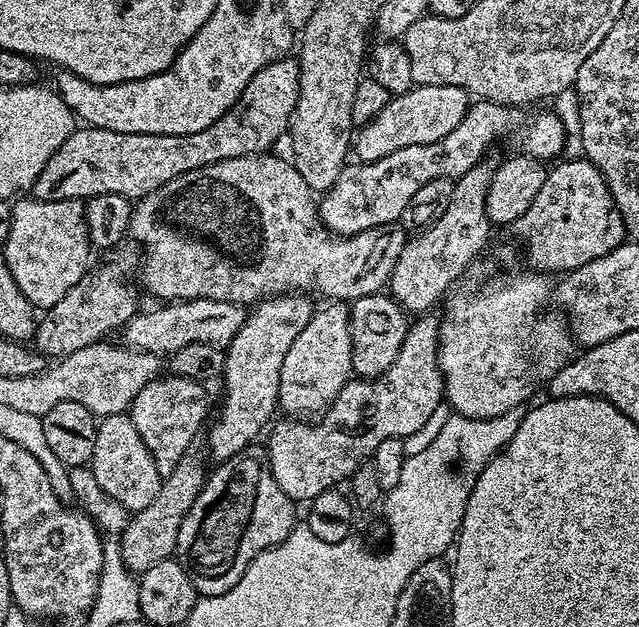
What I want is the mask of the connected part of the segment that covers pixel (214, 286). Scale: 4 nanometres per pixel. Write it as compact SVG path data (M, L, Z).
M264 153L262 155L246 155L233 157L225 161L217 161L208 167L193 169L189 173L181 173L181 177L173 177L161 189L153 189L143 199L138 200L131 209L130 238L135 238L143 246L143 287L159 301L182 301L184 299L216 299L240 305L254 305L261 299L272 295L288 293L312 293L316 291L324 295L327 301L354 301L366 295L380 294L390 284L393 265L397 265L397 257L401 257L401 249L408 241L409 231L402 222L382 223L373 229L365 229L356 235L337 236L327 229L319 217L316 192L310 191L305 185L305 177L297 173L294 162L290 158Z

